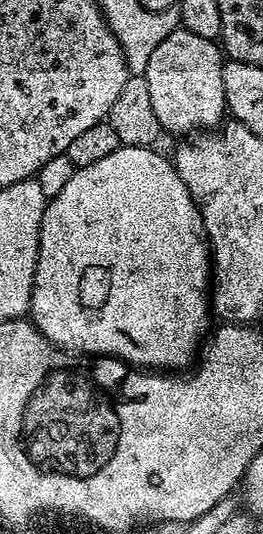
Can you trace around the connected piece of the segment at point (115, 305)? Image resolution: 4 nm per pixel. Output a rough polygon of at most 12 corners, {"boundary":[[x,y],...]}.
{"boundary":[[120,145],[47,199],[28,308],[61,350],[180,372],[208,233]]}

